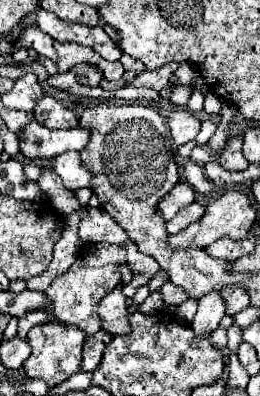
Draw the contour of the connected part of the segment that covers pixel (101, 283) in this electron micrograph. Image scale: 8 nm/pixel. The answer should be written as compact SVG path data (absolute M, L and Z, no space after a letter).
M97 243L95 251L91 247L79 251L75 263L63 275L59 275L45 291L53 301L55 319L67 325L75 325L87 335L97 333L101 329L97 305L115 285L121 283L121 267L129 267L125 255L127 255L125 245L111 245L111 243Z

